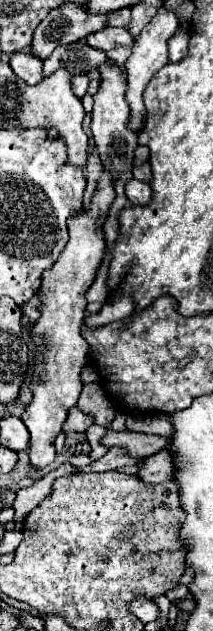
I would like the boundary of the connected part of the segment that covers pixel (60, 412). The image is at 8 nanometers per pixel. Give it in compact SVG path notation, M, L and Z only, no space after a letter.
M104 170L88 210L82 210L80 214L74 214L68 218L70 240L62 250L58 262L54 262L54 266L46 270L46 274L42 276L40 304L38 304L40 318L34 322L34 326L28 328L30 338L36 346L34 358L32 358L34 360L32 380L30 380L32 402L26 406L22 414L22 422L30 432L30 462L38 470L46 470L54 462L54 454L56 454L54 438L62 430L68 410L76 406L82 390L80 372L88 362L88 342L82 338L80 326L86 316L86 292L96 280L98 268L106 252L102 226L106 222L106 216L114 198L116 198L116 192L112 186L112 174Z

